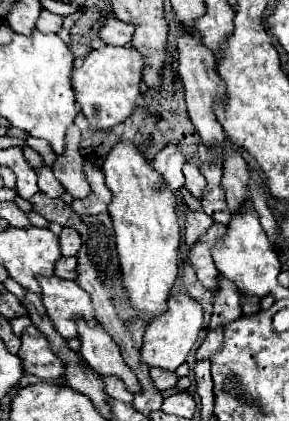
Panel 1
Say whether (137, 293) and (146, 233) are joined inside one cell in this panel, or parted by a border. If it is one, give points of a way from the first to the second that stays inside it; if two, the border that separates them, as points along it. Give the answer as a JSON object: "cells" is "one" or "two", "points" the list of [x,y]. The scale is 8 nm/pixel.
{"cells":"one","points":[[142,262]]}

